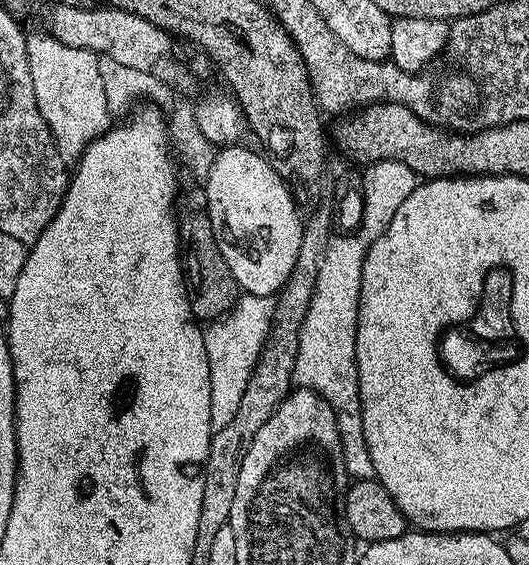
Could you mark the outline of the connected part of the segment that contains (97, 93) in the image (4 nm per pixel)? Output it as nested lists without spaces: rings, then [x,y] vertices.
[[[48,33],[29,34],[26,46],[38,109],[52,130],[62,161],[75,165],[80,162],[80,154],[110,126],[101,56],[84,48],[71,48]]]

